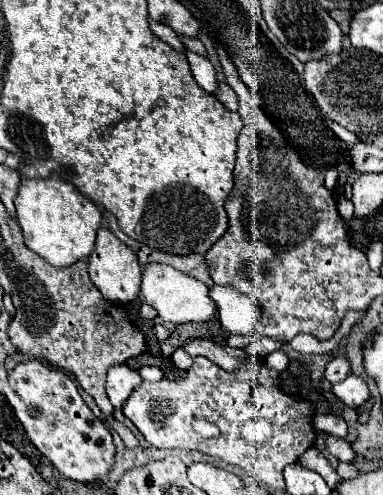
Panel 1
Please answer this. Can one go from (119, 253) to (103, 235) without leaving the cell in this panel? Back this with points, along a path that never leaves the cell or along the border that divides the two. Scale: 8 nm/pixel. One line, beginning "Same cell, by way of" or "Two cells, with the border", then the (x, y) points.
Same cell, by way of (114, 241)

